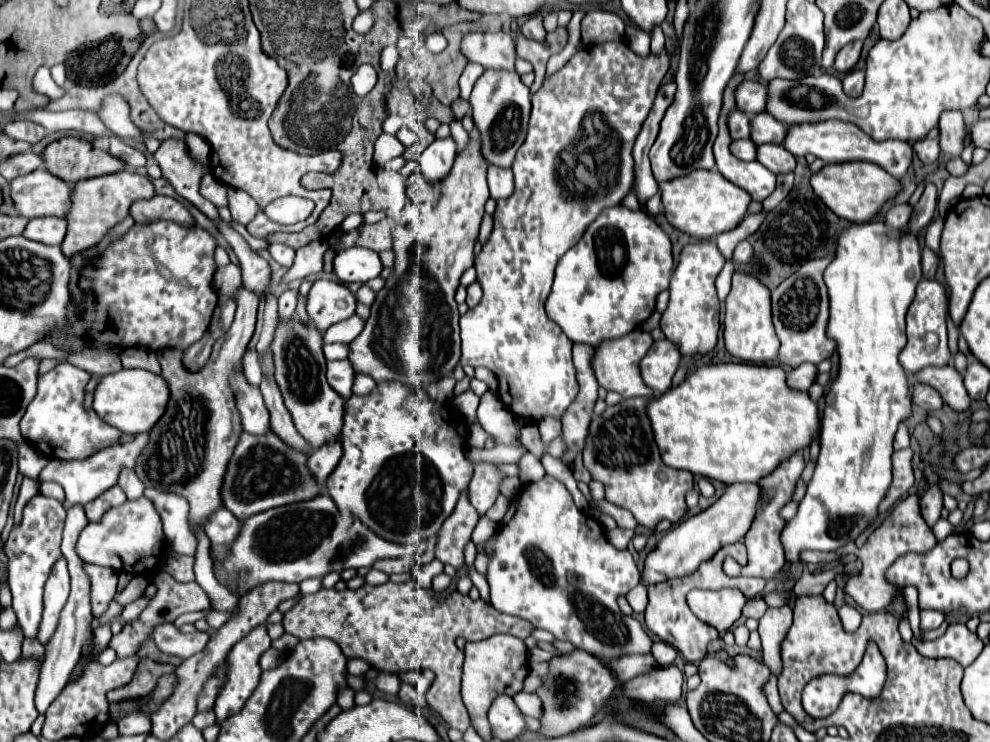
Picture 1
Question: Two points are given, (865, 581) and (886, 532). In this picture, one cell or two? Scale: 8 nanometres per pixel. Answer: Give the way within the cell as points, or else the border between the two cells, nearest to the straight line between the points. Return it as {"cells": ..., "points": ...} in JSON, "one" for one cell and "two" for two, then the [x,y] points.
{"cells":"one","points":[[872,554]]}

